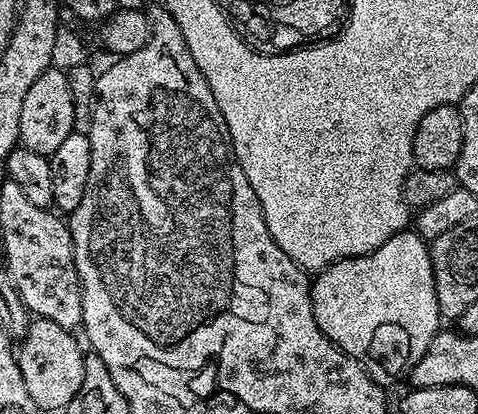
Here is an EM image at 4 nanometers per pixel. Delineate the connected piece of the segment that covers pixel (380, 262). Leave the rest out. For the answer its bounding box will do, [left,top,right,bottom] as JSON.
[312,231,442,383]

